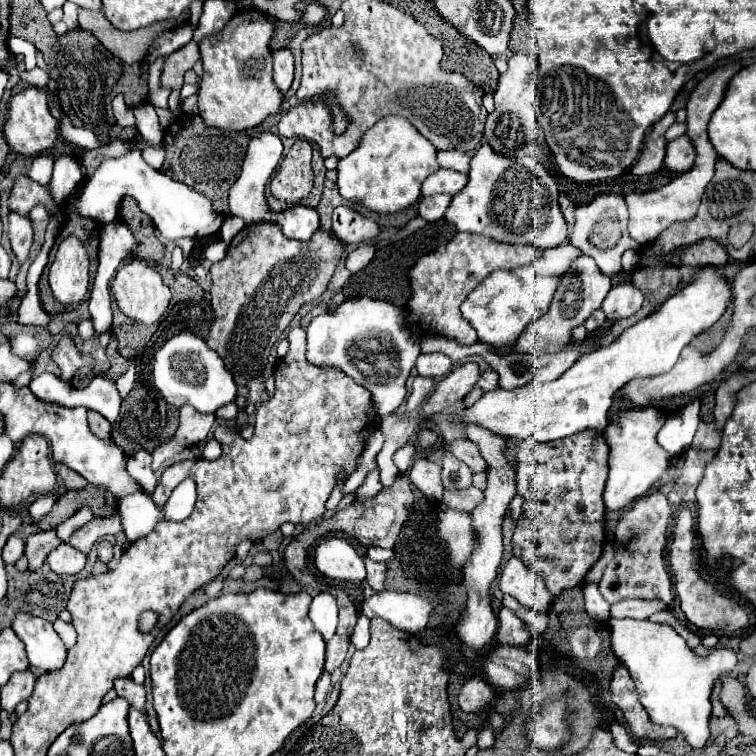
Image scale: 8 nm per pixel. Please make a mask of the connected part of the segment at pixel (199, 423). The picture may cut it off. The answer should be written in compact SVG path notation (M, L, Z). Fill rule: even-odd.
M183 405L181 409L181 421L179 421L179 429L173 435L171 441L163 443L161 447L157 447L153 451L153 469L157 471L167 459L173 459L177 453L181 453L185 447L191 447L195 443L201 443L207 439L213 423L215 423L215 415L209 413L201 413L197 409L193 409L191 405Z

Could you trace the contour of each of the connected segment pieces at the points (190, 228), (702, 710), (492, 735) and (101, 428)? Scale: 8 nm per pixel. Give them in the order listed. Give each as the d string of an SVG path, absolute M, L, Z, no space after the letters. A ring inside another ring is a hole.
M131 149L127 155L123 157L113 157L113 159L105 159L101 161L101 165L85 177L81 195L77 197L75 205L73 205L73 213L77 217L83 219L93 219L101 225L111 223L113 215L119 209L119 203L123 197L133 197L139 207L153 219L153 225L157 227L157 231L161 231L161 235L165 235L167 239L175 241L179 237L191 237L191 239L201 239L201 237L209 237L219 233L225 217L221 213L217 213L211 205L211 201L191 189L185 183L173 181L171 177L155 171L151 165L147 165L141 157L141 149Z
M607 619L611 633L611 649L615 657L627 667L635 681L639 699L657 725L671 725L683 733L691 747L703 747L709 739L709 717L711 717L711 689L721 675L729 675L735 669L737 657L733 651L721 647L713 649L707 657L697 657L669 625L659 625L649 619Z
M485 727L485 729L481 729L481 731L479 731L477 747L479 747L479 749L489 749L489 747L493 747L493 745L495 745L495 741L497 741L497 733L495 733L493 729Z
M87 411L87 421L91 431L99 437L99 439L111 439L111 423L99 415L97 411Z

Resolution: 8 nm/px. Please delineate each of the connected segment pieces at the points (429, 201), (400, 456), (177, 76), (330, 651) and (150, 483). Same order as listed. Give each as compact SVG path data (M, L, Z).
M431 195L423 197L419 203L419 215L425 221L439 221L451 203L451 195Z
M411 439L405 447L401 447L397 453L395 453L395 465L399 467L401 473L405 473L409 469L409 463L413 461L413 455L415 455L417 447L415 447L415 441Z
M195 41L187 43L179 51L171 53L165 59L163 73L161 73L161 83L169 89L179 89L183 85L183 75L185 71L193 69L193 65L199 61L199 45Z
M335 633L333 639L326 642L324 670L333 673L335 669L339 669L341 663L343 663L343 659L345 659L345 653L347 653L349 645L351 645L351 641L347 637Z
M139 451L139 453L131 455L127 461L127 471L135 479L135 483L141 487L143 493L153 495L153 491L157 487L157 477L151 469L151 455L147 451Z

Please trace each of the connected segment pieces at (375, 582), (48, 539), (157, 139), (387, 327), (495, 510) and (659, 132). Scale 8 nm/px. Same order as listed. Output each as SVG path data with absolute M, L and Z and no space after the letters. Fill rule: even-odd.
M365 559L365 563L367 563L367 583L373 589L383 589L387 565L385 563L377 563L377 561L371 561L371 559Z
M55 529L31 535L31 537L27 539L27 547L25 547L25 555L27 555L27 559L29 559L29 569L31 569L31 571L39 569L39 567L45 563L47 555L49 555L57 545L61 545L61 539L57 537Z
M143 103L139 107L133 109L135 111L135 117L137 117L137 131L141 135L141 139L151 145L151 147L157 147L163 143L163 129L159 125L159 119L157 119L157 113L153 109L151 103Z
M371 297L347 299L335 311L315 317L307 327L307 359L315 365L317 357L329 357L335 369L341 369L357 385L367 387L375 397L381 419L397 411L405 401L405 381L419 353L419 335L413 335L405 309L389 301Z
M465 427L467 437L479 445L481 449L481 457L487 461L489 469L487 469L487 489L485 489L485 501L471 511L473 515L473 527L479 539L479 547L473 551L471 559L467 561L463 575L465 581L463 585L467 587L467 595L469 601L463 609L463 613L459 615L457 621L457 635L459 639L463 639L469 647L473 649L483 649L485 645L489 645L493 641L493 635L497 633L497 617L491 609L491 601L489 601L489 585L493 583L493 579L497 577L497 567L501 563L501 553L503 553L503 541L501 541L501 521L503 515L509 509L509 501L513 499L513 495L517 493L515 487L515 467L511 465L511 461L505 457L507 451L507 439L499 437L499 435L491 435L489 431L483 431L479 427Z
M667 113L659 123L653 125L651 133L645 137L637 163L631 167L633 175L647 175L647 173L655 173L661 169L663 159L665 159L665 147L667 147L667 141L663 135L673 123L675 123L675 115Z

